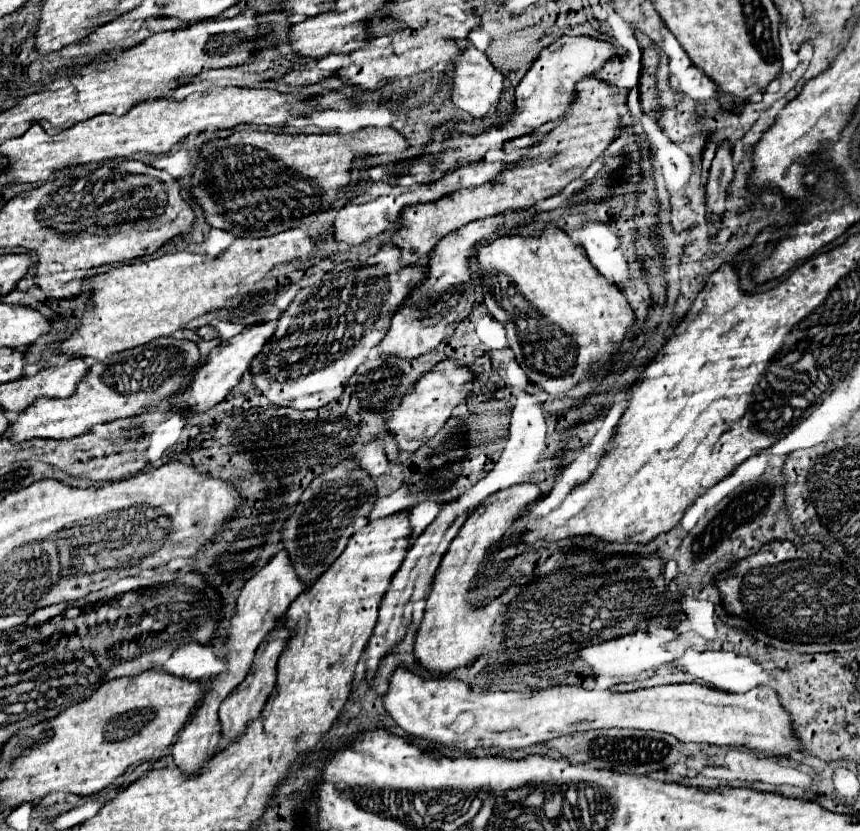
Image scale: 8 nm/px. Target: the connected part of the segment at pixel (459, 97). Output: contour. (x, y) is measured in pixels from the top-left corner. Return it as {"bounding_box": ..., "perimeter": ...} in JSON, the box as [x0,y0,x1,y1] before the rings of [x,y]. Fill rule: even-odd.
{"bounding_box":[453,41,505,117],"perimeter":[[[461,41],[459,47],[463,53],[455,59],[455,79],[453,79],[453,103],[467,111],[471,117],[485,117],[491,109],[497,109],[501,93],[503,93],[503,83],[505,75],[491,65],[487,55],[479,51],[471,41]]]}

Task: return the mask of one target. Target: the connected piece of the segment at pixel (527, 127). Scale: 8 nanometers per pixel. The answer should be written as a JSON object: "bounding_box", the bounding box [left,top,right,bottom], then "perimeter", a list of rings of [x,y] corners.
{"bounding_box":[437,35,617,171],"perimeter":[[[579,35],[579,37],[559,37],[549,47],[545,47],[539,57],[533,61],[531,69],[525,73],[525,77],[515,87],[515,111],[499,127],[491,127],[487,133],[481,135],[461,135],[451,133],[449,141],[443,147],[441,163],[437,165],[441,171],[451,171],[459,163],[471,163],[485,157],[489,149],[501,149],[501,145],[509,139],[515,139],[519,135],[531,133],[539,125],[559,119],[569,111],[569,101],[573,101],[573,85],[577,81],[595,75],[605,63],[609,63],[613,57],[617,57],[617,49],[609,41],[601,41],[595,37]]]}

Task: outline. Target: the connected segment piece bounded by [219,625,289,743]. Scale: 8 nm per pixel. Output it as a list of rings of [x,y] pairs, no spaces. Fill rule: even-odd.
[[[277,625],[267,637],[265,641],[257,647],[253,665],[247,673],[247,677],[243,679],[241,685],[237,685],[237,689],[233,689],[229,693],[229,697],[221,703],[219,707],[219,727],[221,727],[221,739],[223,741],[237,741],[237,737],[241,737],[241,733],[247,729],[251,719],[257,719],[261,715],[261,709],[265,709],[269,695],[275,689],[275,679],[277,679],[277,659],[281,655],[281,651],[285,649],[289,631],[283,625]]]

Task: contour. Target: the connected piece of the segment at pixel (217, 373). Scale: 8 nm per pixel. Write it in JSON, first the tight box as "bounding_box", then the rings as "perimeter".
{"bounding_box":[173,319,277,411],"perimeter":[[[277,319],[273,321],[265,321],[265,323],[253,323],[249,327],[245,327],[241,333],[233,335],[231,339],[221,341],[207,357],[207,361],[199,367],[199,371],[195,373],[195,377],[191,379],[189,387],[185,389],[183,395],[179,395],[173,401],[173,407],[191,407],[197,411],[207,411],[209,407],[213,407],[215,403],[223,401],[225,395],[239,383],[239,379],[243,377],[243,373],[249,371],[249,363],[253,361],[253,357],[257,353],[261,353],[263,345],[269,341],[269,337],[273,335],[273,329],[277,327]]]}

